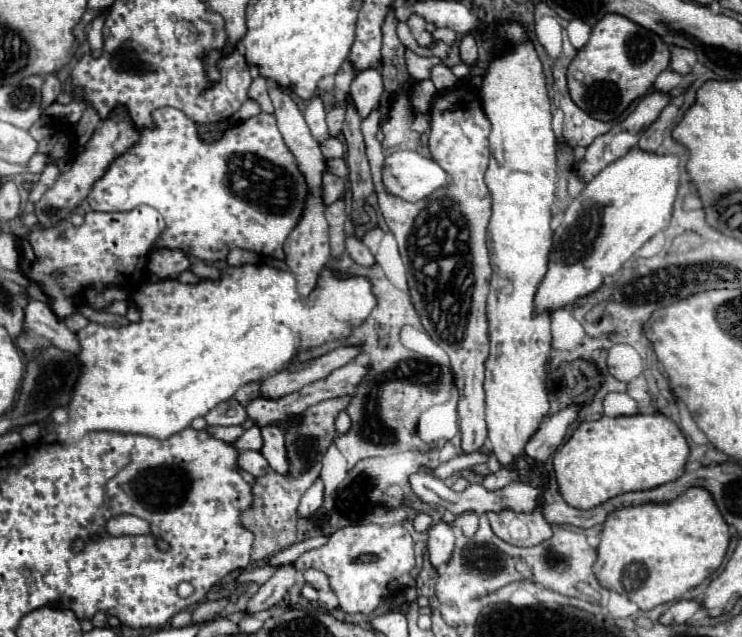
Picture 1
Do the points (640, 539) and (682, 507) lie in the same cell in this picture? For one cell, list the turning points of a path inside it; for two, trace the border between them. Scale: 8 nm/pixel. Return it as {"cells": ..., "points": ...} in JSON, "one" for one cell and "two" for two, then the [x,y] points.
{"cells":"one","points":[[678,519]]}

